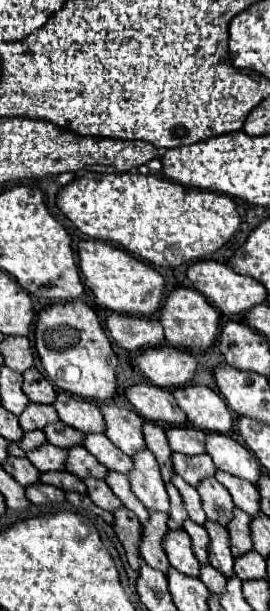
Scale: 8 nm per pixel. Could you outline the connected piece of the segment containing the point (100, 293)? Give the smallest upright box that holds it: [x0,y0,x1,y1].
[77,239,165,317]

